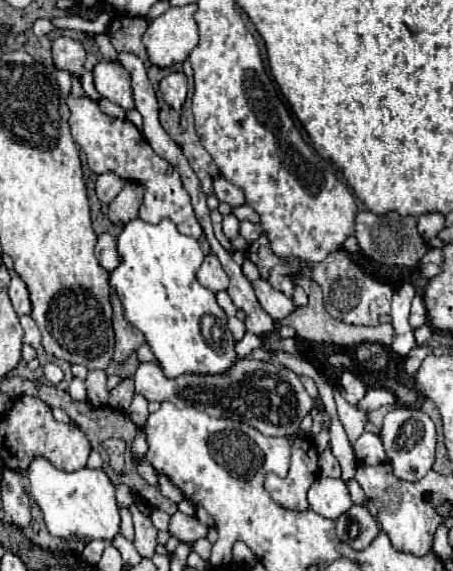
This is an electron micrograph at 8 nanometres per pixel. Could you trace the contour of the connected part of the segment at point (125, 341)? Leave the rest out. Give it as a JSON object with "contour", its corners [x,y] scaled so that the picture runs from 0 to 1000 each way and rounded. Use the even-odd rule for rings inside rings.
{"contour":[[[247,511],[243,518],[243,529],[252,536],[252,553],[247,553],[247,574],[252,574],[252,585],[256,585],[256,613],[252,613],[252,630],[269,634],[278,630],[313,599],[318,599],[318,588],[313,581],[305,581],[291,567],[283,567],[269,553],[269,532],[260,525],[260,518]]]}

